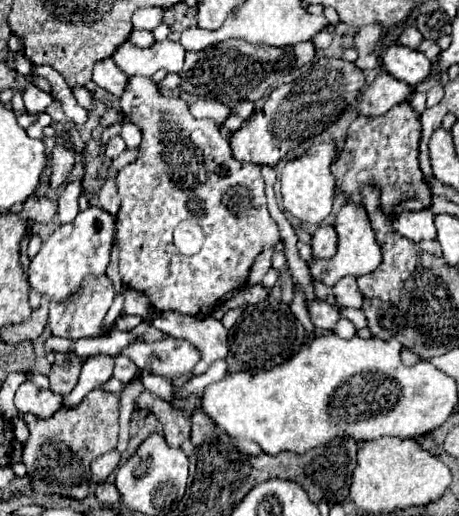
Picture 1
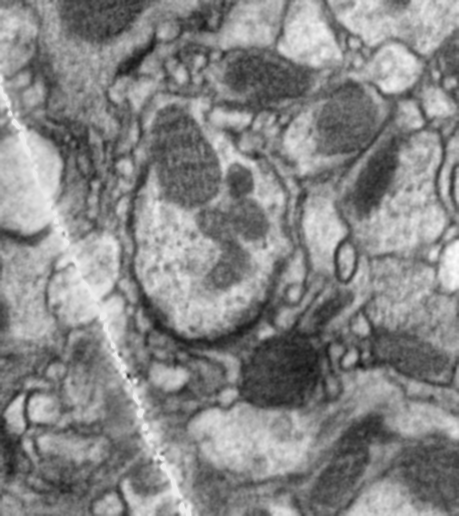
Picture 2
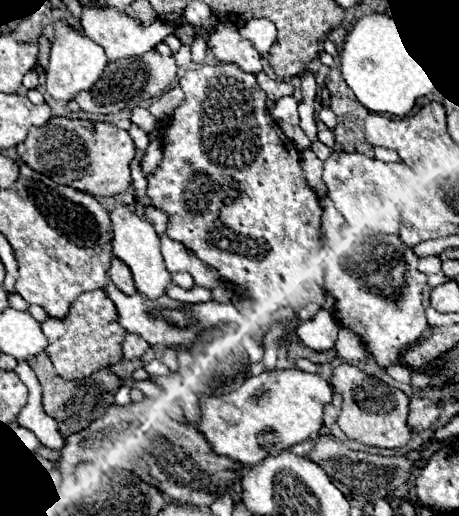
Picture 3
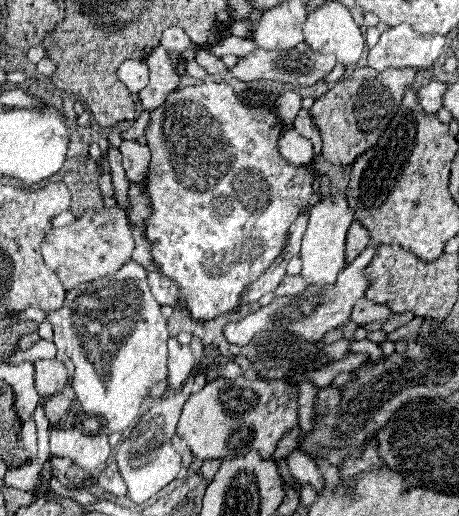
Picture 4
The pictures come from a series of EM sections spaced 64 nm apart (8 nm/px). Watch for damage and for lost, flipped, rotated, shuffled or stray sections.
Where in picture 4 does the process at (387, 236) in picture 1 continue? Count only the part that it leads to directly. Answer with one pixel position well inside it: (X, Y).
(429, 290)

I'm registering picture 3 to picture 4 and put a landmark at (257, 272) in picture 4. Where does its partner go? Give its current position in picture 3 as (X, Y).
(221, 268)

